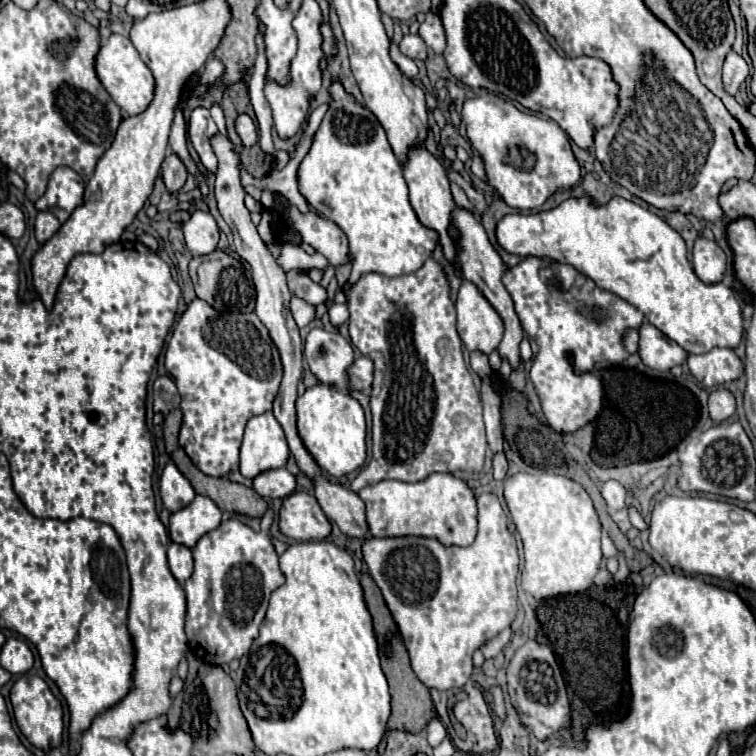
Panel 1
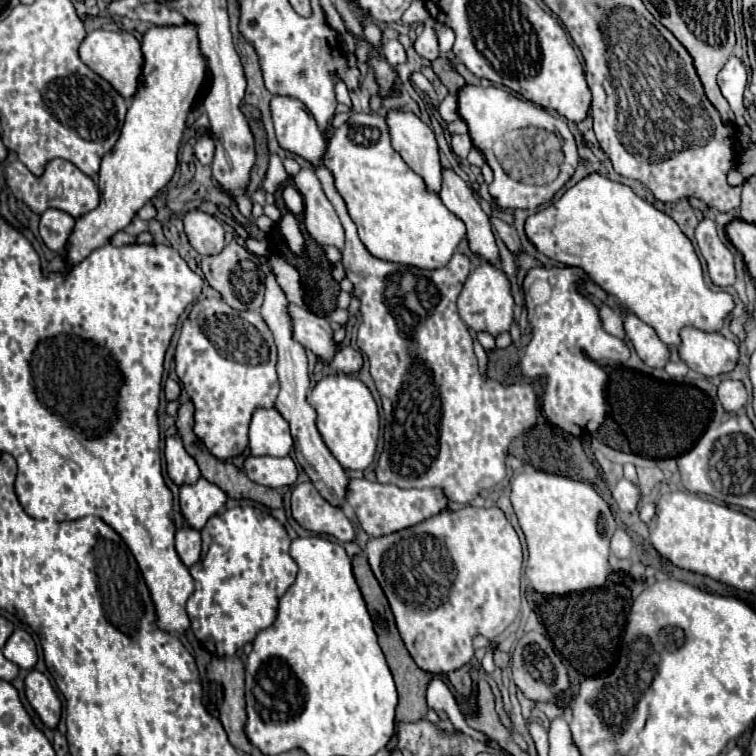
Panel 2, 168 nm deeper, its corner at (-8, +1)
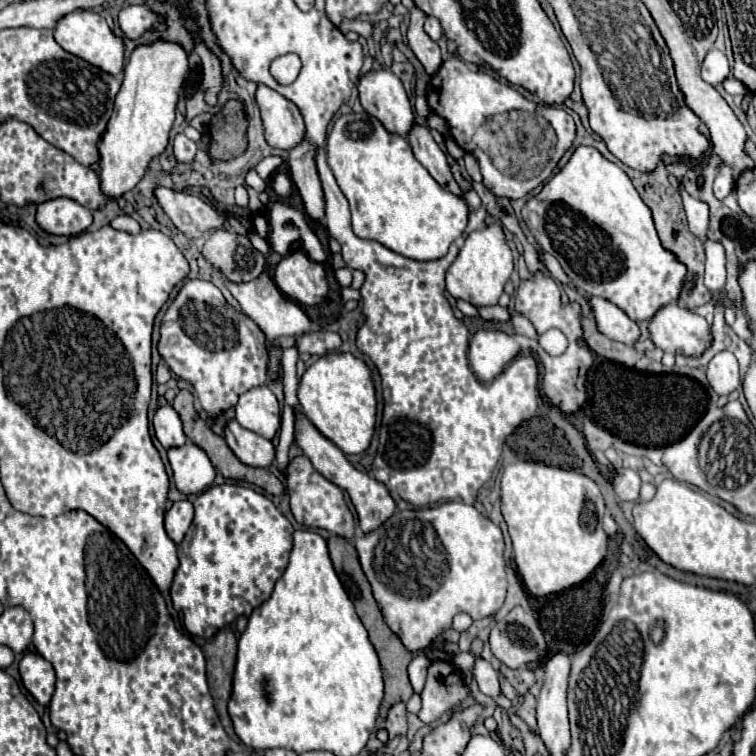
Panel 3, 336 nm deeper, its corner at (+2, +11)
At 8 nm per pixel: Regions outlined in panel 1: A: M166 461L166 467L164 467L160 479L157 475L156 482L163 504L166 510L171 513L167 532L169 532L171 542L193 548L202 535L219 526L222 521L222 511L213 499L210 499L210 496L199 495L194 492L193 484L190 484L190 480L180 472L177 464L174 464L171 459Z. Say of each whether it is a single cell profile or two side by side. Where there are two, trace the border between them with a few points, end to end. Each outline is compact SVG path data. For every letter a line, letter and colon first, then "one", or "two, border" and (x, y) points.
A: two, border (197, 494), (189, 503), (171, 513)

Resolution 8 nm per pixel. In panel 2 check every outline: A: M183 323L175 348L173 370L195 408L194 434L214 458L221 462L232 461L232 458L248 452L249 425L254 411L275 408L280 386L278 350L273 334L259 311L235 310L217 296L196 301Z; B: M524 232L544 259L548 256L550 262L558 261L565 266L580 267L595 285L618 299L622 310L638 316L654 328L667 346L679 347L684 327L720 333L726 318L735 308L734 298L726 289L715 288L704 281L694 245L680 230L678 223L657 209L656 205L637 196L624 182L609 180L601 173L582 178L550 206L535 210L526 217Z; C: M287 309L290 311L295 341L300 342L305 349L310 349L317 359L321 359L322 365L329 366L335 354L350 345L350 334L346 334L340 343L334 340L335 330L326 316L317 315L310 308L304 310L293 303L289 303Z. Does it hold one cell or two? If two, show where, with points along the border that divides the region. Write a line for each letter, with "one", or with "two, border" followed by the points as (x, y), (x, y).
A: one
B: one
C: one

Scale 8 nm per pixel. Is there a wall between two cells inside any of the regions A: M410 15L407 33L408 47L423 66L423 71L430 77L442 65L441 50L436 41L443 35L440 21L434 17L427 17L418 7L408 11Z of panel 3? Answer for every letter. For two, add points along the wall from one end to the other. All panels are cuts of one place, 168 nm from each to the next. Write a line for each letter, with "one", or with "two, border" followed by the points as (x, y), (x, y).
A: two, border (427, 17), (422, 26), (435, 41)

